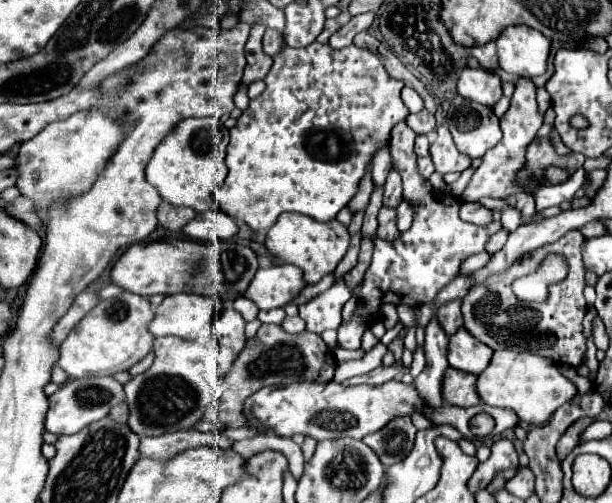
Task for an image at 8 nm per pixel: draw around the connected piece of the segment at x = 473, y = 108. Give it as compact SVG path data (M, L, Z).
M456 95L448 109L448 129L452 133L454 145L468 157L482 157L490 147L502 139L498 117L490 107L462 99Z

